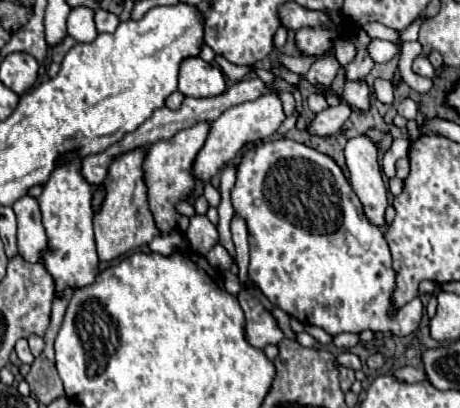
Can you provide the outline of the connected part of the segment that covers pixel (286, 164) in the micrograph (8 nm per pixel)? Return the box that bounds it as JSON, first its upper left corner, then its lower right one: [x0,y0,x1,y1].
[232,138,424,336]

